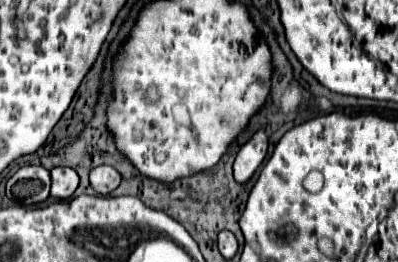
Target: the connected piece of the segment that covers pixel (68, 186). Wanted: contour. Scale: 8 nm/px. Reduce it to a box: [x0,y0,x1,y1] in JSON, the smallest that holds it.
[52,167,78,199]

